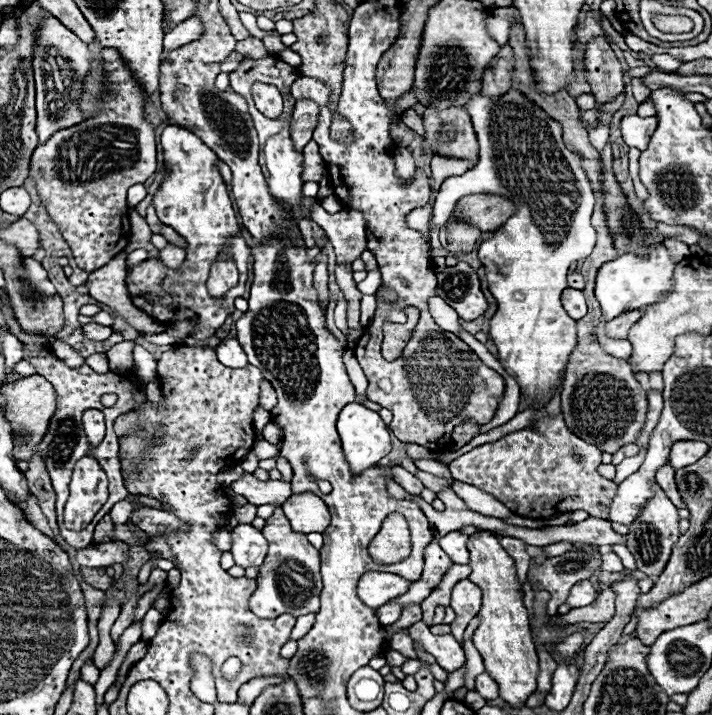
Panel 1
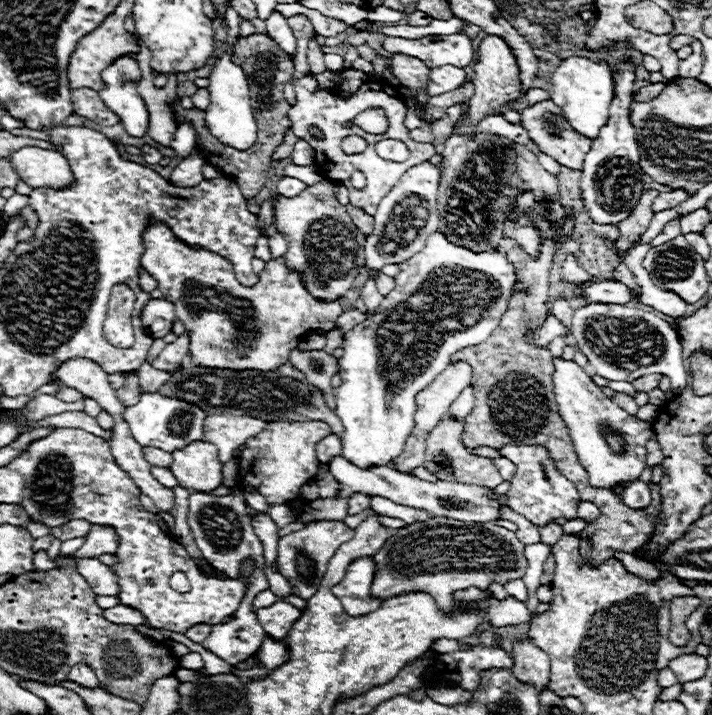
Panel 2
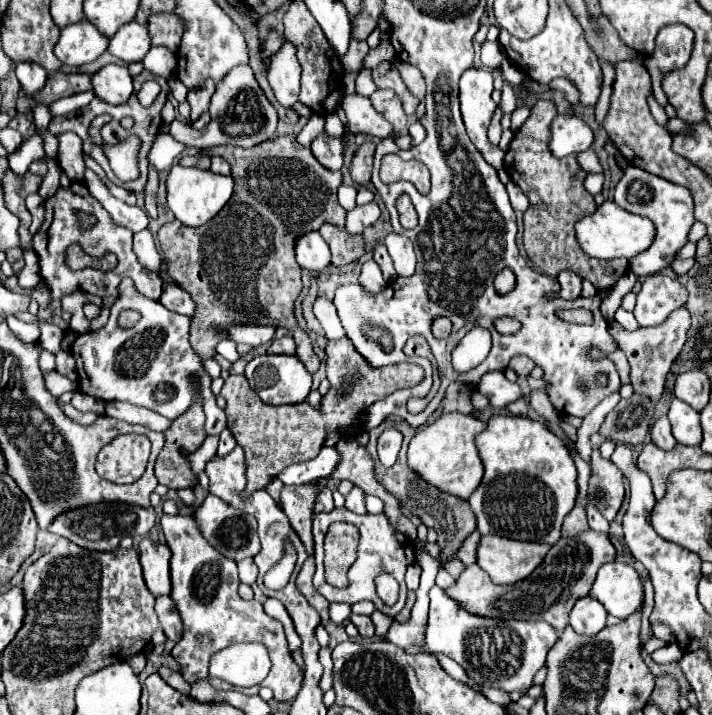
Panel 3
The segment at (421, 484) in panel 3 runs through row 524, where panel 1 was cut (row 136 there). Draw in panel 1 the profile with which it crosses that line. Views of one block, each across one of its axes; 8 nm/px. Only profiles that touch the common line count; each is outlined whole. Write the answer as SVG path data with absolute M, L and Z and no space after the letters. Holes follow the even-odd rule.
M428 106L422 118L426 128L424 144L430 152L476 162L478 142L466 108L452 106L446 110L436 110L434 106Z

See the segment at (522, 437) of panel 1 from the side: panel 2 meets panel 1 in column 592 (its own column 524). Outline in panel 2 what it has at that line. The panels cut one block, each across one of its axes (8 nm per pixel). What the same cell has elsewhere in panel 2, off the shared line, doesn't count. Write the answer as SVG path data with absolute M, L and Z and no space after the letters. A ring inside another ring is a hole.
M504 446L500 448L500 452L518 466L514 478L510 480L510 490L506 492L508 506L514 512L522 514L538 528L544 528L550 520L556 518L568 518L568 520L578 518L576 516L576 508L580 504L578 490L554 468L552 460L548 460L546 450L542 446Z

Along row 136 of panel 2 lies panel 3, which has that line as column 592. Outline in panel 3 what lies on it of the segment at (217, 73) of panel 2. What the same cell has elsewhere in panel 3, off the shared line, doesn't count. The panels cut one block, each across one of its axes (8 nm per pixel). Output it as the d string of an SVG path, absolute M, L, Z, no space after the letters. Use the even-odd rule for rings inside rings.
M606 200L602 206L598 206L598 210L592 216L586 216L576 224L576 234L578 234L580 246L588 256L594 256L600 260L612 260L612 258L630 260L632 256L638 256L640 252L652 246L656 228L652 220L630 214L624 208L616 206L612 200Z

